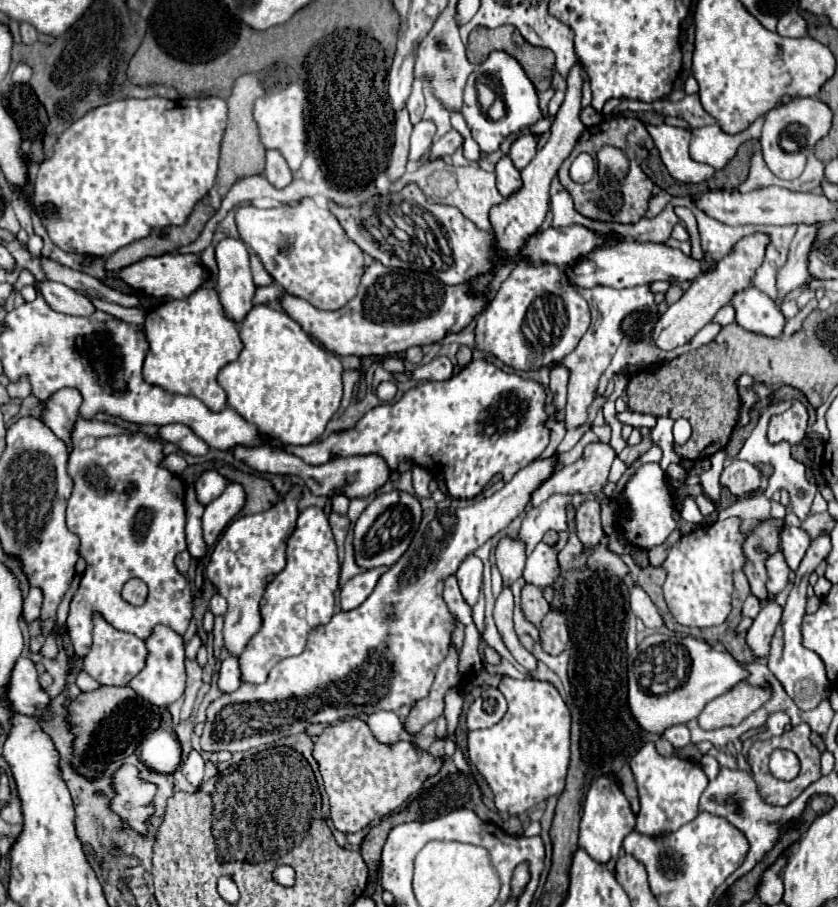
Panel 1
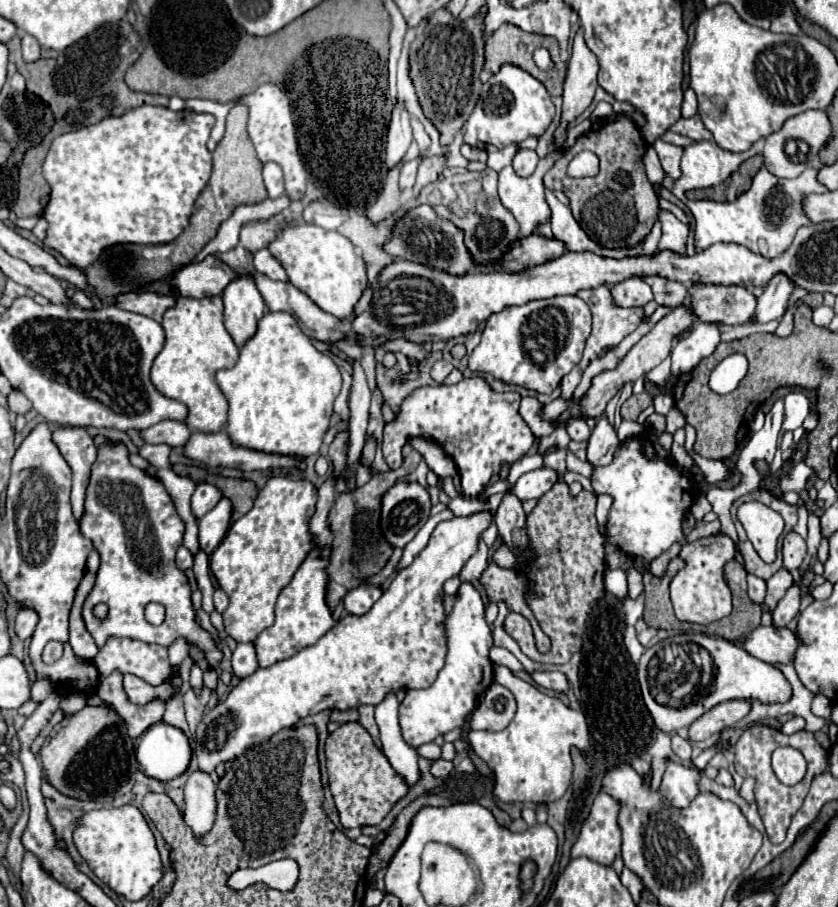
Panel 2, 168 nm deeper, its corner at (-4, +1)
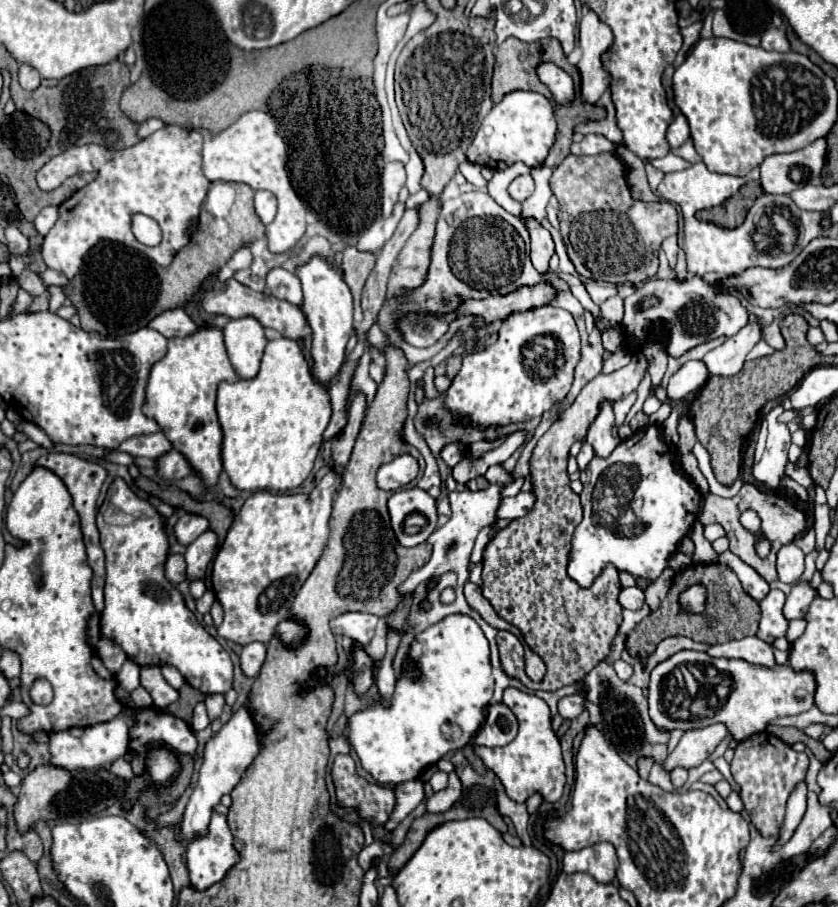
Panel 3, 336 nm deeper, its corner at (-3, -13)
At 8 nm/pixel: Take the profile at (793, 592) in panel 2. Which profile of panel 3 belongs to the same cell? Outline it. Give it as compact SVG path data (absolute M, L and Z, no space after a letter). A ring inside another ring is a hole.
M797 581L791 589L791 593L787 595L787 603L785 603L785 617L791 619L801 619L805 617L811 601L817 597L817 589L811 587L811 581Z

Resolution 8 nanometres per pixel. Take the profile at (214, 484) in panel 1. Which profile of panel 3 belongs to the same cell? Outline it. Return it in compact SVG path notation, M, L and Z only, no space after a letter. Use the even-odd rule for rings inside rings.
M181 513L179 521L173 527L173 533L175 533L177 541L187 547L189 543L193 543L207 529L209 529L207 519L199 517L199 515L191 515L191 513Z

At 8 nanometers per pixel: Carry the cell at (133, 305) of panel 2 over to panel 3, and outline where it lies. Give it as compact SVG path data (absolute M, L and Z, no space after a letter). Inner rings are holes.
M171 309L157 315L151 323L151 329L157 329L161 335L169 337L187 337L199 331L199 325L185 313L185 309Z

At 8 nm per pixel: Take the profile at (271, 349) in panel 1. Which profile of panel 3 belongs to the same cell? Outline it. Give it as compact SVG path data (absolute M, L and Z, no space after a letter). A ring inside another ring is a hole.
M281 337L269 341L261 361L261 371L255 379L239 379L235 383L221 383L217 391L217 415L223 429L221 461L223 469L231 479L231 485L239 491L289 491L299 487L313 469L313 461L323 443L323 431L331 417L329 395L323 385L319 385L309 365L301 353L297 341Z

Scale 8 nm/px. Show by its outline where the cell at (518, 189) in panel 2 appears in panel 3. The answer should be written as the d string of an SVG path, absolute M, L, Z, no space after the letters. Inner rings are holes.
M527 219L527 229L531 233L531 261L533 267L545 275L549 271L549 259L555 253L553 239L547 229L543 229L535 219Z

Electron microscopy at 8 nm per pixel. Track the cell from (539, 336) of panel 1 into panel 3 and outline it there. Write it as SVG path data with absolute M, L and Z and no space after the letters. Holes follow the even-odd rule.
M551 305L531 309L525 313L515 313L505 319L499 329L499 337L485 351L467 353L459 373L455 375L451 387L445 393L443 407L451 413L453 423L459 423L461 417L469 417L473 427L485 431L487 427L503 427L509 423L525 423L533 417L541 417L557 401L565 399L573 383L573 371L579 361L579 331L575 319L569 311L557 309Z

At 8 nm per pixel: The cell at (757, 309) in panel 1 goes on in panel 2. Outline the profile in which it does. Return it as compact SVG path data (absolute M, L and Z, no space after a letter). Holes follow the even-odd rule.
M694 285L690 305L700 321L746 325L756 311L756 297L742 285Z

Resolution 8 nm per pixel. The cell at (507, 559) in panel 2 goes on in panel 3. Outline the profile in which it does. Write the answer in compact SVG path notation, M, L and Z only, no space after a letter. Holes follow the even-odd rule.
M637 353L637 355L633 355L633 359L627 367L623 367L615 373L609 373L609 375L597 375L593 381L589 381L583 387L583 391L577 395L575 403L571 407L567 407L567 411L563 411L563 415L551 425L551 429L537 441L537 445L533 449L533 455L529 461L529 477L531 477L531 485L533 485L531 493L537 499L535 507L525 517L515 519L507 527L503 527L485 545L483 573L481 573L483 597L491 603L491 607L497 611L499 617L503 617L507 623L515 625L523 633L523 639L529 645L529 649L533 653L537 653L547 667L547 675L541 683L521 681L527 689L555 691L555 689L561 689L565 685L573 685L573 683L581 681L581 677L585 677L595 667L595 657L597 657L597 663L601 663L603 659L607 659L611 655L613 635L615 635L615 631L623 619L621 617L621 605L617 599L619 591L621 591L617 569L613 565L607 565L603 575L599 575L595 579L593 587L585 589L585 591L581 587L577 587L567 577L567 571L565 571L569 549L571 549L571 535L583 517L579 495L575 495L569 487L567 457L569 457L571 445L579 439L585 439L589 425L593 423L595 415L599 413L599 403L605 399L617 401L617 399L623 399L625 395L629 395L641 383L647 367L649 367L647 359L641 353Z

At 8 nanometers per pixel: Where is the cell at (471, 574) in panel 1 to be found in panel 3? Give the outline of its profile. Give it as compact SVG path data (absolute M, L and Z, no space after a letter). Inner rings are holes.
M449 615L423 633L415 635L411 649L397 677L395 691L389 705L383 705L379 697L377 705L371 705L349 717L349 743L355 749L361 767L383 787L395 787L399 783L417 779L423 769L437 763L451 751L463 749L479 731L485 709L493 697L493 677L489 663L489 643L481 627L469 615ZM407 667L417 667L417 677L407 677Z

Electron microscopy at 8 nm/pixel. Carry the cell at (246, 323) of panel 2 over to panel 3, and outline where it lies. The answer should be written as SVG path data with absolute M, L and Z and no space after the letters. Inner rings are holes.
M255 317L231 319L225 333L225 347L239 379L253 379L259 373L259 363L267 345L265 331Z

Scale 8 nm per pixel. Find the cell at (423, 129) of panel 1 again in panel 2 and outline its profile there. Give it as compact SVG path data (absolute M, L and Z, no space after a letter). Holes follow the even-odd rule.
M418 155L418 157L414 157L412 161L404 163L404 167L402 167L402 171L400 171L400 189L414 185L414 181L416 181L416 171L418 171L420 161L422 161L422 155Z

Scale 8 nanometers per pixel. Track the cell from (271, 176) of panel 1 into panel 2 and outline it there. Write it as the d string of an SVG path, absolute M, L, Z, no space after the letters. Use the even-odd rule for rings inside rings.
M272 161L264 165L264 183L266 183L270 199L284 195L284 175L282 175L280 165L276 165Z

